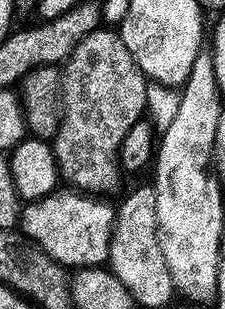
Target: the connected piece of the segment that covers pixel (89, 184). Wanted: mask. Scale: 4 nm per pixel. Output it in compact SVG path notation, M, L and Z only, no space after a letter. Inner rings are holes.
M102 26L97 28L91 34L87 34L87 38L83 38L83 42L79 42L79 46L75 46L75 50L69 55L68 60L63 65L61 73L61 125L57 127L57 135L53 137L51 143L53 153L57 159L57 170L62 181L65 180L66 185L72 186L74 189L80 190L86 194L109 194L105 192L113 192L121 184L121 176L123 177L123 169L120 162L121 143L123 138L131 130L131 126L135 126L137 120L142 119L146 115L145 99L147 98L147 77L141 71L141 67L135 62L135 58L131 54L131 50L127 50L127 46L123 42L120 31L110 30L108 27Z

